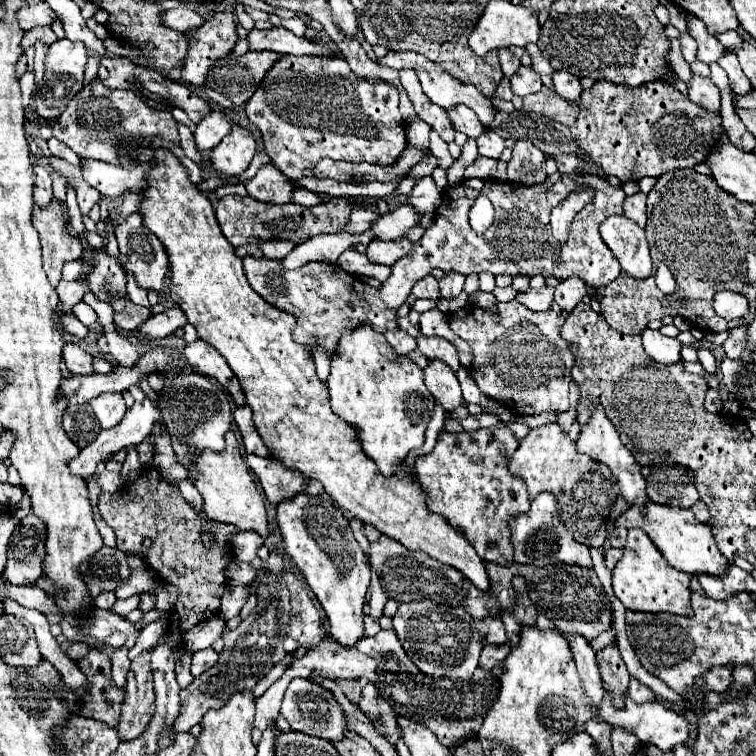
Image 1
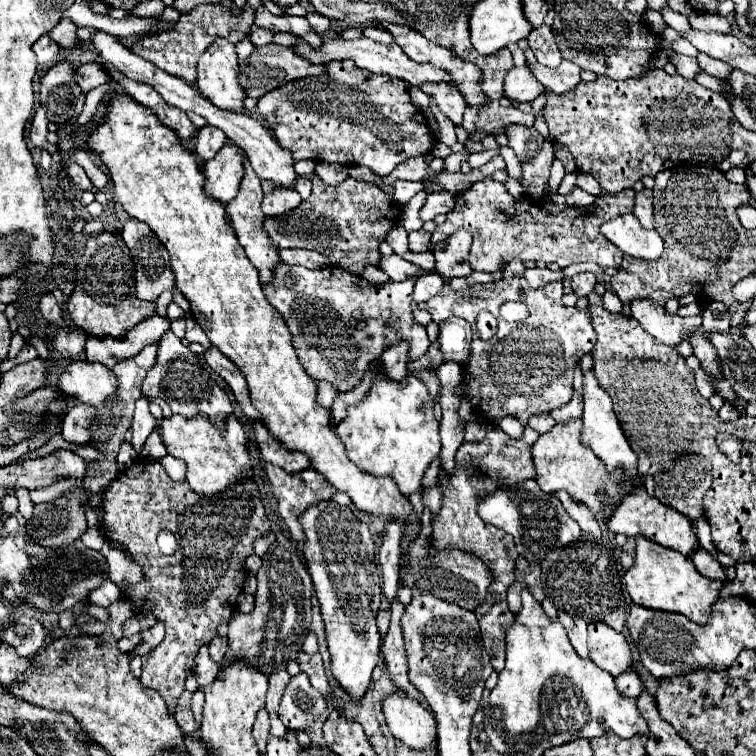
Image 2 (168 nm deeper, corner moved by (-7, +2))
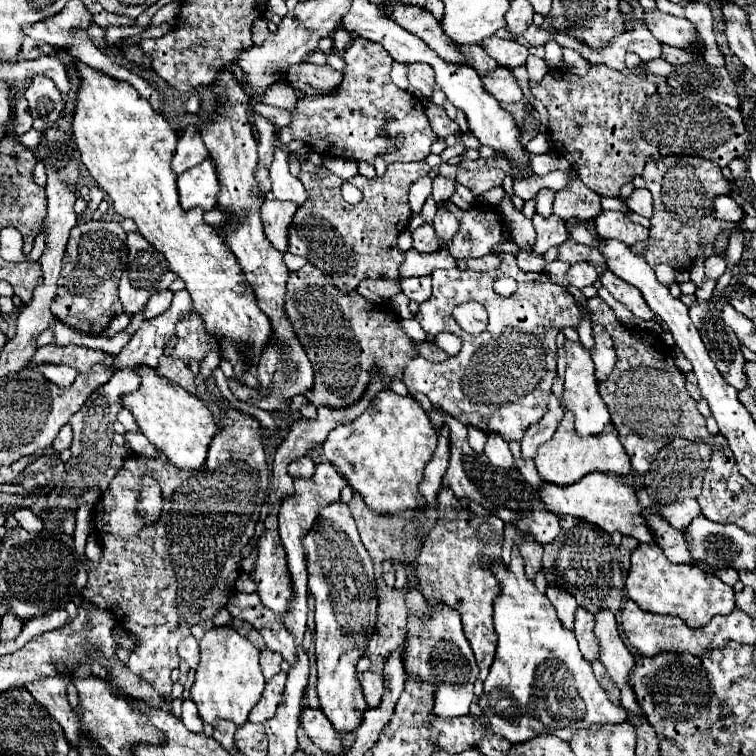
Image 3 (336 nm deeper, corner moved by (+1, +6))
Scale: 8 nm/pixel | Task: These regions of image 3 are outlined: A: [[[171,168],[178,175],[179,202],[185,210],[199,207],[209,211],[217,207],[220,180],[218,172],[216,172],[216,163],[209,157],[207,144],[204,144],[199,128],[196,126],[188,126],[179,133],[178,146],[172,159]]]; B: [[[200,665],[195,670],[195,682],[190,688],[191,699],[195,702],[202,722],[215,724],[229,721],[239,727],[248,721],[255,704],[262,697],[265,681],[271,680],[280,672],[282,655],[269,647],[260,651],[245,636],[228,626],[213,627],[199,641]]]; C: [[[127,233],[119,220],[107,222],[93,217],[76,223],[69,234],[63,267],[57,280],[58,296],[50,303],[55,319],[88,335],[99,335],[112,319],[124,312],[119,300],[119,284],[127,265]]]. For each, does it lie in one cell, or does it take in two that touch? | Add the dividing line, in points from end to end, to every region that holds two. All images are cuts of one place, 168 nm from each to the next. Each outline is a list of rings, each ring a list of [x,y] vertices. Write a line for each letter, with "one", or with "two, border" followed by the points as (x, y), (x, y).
A: two, border (208, 158), (203, 159), (178, 175)
B: two, border (260, 651), (258, 663), (265, 680)
C: one

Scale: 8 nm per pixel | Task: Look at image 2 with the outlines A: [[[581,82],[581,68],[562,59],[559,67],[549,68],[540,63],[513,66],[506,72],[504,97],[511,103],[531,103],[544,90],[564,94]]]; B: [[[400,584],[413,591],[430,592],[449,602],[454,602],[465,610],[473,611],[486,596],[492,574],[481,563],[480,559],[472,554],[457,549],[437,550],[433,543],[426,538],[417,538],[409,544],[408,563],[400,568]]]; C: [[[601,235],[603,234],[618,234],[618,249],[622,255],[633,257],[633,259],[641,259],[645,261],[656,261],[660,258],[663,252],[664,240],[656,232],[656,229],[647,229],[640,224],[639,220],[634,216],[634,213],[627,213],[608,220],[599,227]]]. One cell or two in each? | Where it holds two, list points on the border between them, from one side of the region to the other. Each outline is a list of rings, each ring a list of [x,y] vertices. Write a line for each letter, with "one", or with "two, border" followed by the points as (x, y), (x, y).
A: two, border (527, 66), (533, 77), (545, 89)
B: one
C: one

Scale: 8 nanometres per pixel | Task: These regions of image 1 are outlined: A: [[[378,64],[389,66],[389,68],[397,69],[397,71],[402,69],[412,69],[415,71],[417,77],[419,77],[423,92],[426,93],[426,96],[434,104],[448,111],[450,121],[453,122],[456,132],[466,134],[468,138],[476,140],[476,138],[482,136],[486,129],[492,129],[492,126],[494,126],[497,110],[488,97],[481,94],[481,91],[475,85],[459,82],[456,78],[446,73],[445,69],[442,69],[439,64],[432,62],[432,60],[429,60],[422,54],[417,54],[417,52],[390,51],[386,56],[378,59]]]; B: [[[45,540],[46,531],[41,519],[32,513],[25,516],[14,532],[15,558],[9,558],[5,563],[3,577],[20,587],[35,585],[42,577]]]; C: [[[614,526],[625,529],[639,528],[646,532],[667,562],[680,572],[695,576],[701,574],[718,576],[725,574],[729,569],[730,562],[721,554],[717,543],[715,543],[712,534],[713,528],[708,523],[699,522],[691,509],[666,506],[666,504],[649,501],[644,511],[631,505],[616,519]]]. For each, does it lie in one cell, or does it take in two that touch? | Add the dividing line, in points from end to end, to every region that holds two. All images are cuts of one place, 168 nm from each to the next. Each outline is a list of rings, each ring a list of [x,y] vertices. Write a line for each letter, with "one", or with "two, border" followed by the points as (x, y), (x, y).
A: two, border (448, 111), (455, 105), (467, 105), (485, 129)
B: one
C: one

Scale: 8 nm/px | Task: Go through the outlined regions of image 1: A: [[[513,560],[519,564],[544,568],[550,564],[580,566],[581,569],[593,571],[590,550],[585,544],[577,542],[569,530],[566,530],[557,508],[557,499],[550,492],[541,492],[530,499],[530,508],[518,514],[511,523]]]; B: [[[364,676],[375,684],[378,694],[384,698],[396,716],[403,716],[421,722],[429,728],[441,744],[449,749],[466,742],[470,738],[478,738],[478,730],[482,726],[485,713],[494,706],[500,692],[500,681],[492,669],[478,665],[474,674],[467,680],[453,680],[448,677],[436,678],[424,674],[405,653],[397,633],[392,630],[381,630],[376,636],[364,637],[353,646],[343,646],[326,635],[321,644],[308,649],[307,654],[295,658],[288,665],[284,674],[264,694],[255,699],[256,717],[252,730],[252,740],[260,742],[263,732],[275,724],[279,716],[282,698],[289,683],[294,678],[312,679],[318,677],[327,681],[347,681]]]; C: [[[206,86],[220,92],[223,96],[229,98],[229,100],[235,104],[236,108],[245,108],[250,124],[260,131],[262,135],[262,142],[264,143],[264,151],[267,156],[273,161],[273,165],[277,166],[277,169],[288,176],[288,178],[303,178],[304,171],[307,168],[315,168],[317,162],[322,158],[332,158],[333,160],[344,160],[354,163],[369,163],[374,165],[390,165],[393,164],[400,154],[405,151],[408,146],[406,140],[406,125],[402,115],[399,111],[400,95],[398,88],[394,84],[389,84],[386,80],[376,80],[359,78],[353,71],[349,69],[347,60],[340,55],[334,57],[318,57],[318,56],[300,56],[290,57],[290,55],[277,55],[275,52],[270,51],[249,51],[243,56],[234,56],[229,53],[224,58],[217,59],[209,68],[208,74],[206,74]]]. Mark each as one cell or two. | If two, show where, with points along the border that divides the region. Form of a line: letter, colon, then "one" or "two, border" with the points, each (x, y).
A: one
B: one
C: two, border (279, 55), (264, 74), (244, 106)

